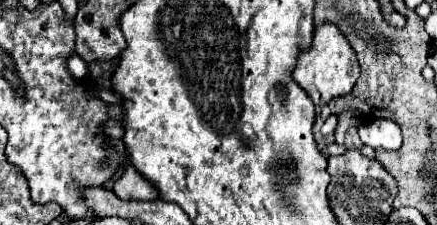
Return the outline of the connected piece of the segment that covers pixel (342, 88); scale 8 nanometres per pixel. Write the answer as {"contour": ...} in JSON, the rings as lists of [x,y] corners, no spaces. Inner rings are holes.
{"contour":[[[325,23],[313,31],[313,47],[299,55],[297,69],[293,71],[293,79],[305,93],[313,99],[315,105],[327,105],[335,97],[343,97],[353,91],[359,79],[359,63],[355,51],[349,47],[345,35],[331,23]]]}

